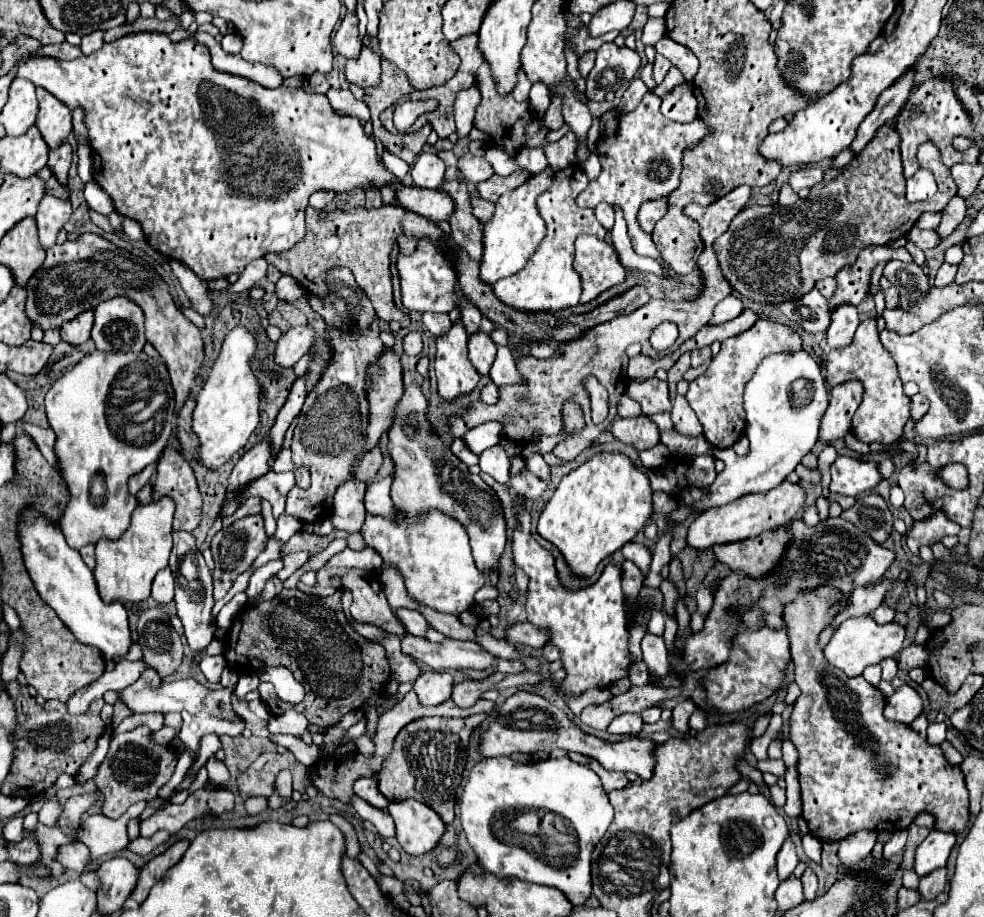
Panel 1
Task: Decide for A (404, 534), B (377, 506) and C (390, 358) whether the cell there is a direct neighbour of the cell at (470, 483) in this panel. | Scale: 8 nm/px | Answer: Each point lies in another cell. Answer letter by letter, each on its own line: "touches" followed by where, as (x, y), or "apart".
A: touches (458, 522)
B: touches (390, 494)
C: touches (396, 410)

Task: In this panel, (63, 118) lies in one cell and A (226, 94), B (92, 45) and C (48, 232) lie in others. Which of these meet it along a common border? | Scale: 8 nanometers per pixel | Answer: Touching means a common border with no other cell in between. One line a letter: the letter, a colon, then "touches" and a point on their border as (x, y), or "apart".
A: touches (55, 96)
B: apart
C: apart

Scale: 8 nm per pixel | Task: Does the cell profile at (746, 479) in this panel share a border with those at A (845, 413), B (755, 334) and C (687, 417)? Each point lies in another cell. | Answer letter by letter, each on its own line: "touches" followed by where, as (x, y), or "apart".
A: touches (822, 416)
B: touches (752, 376)
C: apart

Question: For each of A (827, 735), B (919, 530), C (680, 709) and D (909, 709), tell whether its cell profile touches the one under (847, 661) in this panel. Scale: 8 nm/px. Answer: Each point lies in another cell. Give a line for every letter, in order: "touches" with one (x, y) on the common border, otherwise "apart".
A: touches (835, 667)
B: apart
C: apart
D: apart

